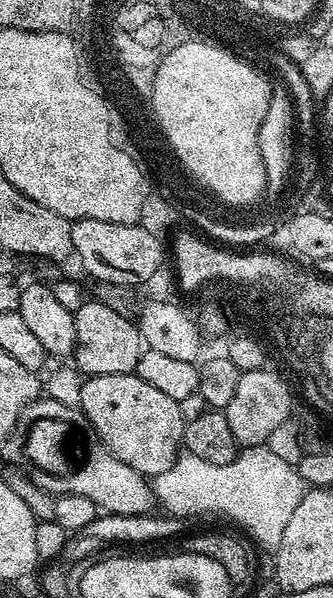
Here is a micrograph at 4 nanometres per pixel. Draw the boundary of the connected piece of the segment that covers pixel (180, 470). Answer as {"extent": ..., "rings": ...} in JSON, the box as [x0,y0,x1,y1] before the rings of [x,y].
{"extent":[152,445,300,552],"rings":[[[269,445],[248,446],[239,449],[238,455],[228,464],[212,464],[208,460],[200,460],[200,456],[189,452],[179,453],[178,459],[168,468],[168,472],[160,472],[152,479],[154,497],[159,503],[174,502],[172,514],[177,518],[189,519],[190,510],[194,514],[223,514],[231,518],[238,526],[243,526],[250,533],[249,541],[263,546],[268,552],[274,552],[280,544],[284,528],[288,520],[287,514],[296,502],[295,495],[299,493],[300,482],[297,477],[291,476],[286,482],[286,490],[290,494],[282,494],[282,482],[278,479],[280,463],[276,452],[270,450]]]}

